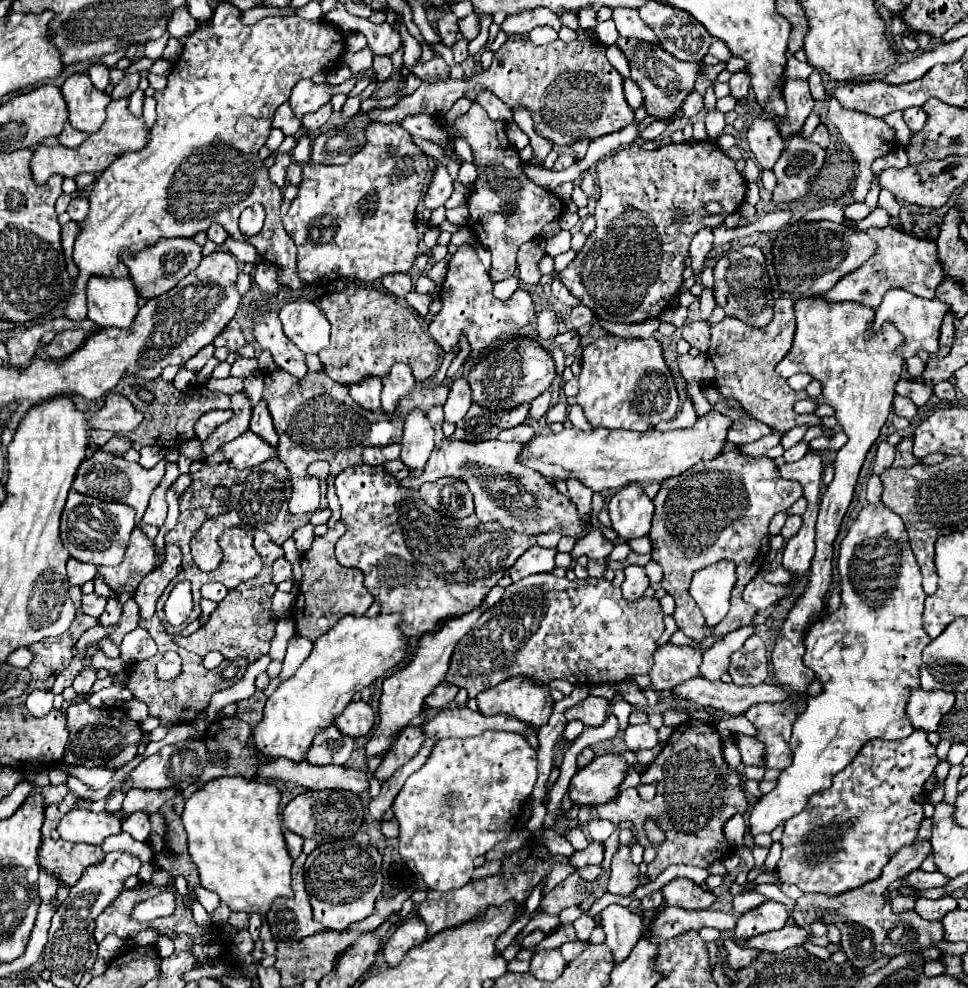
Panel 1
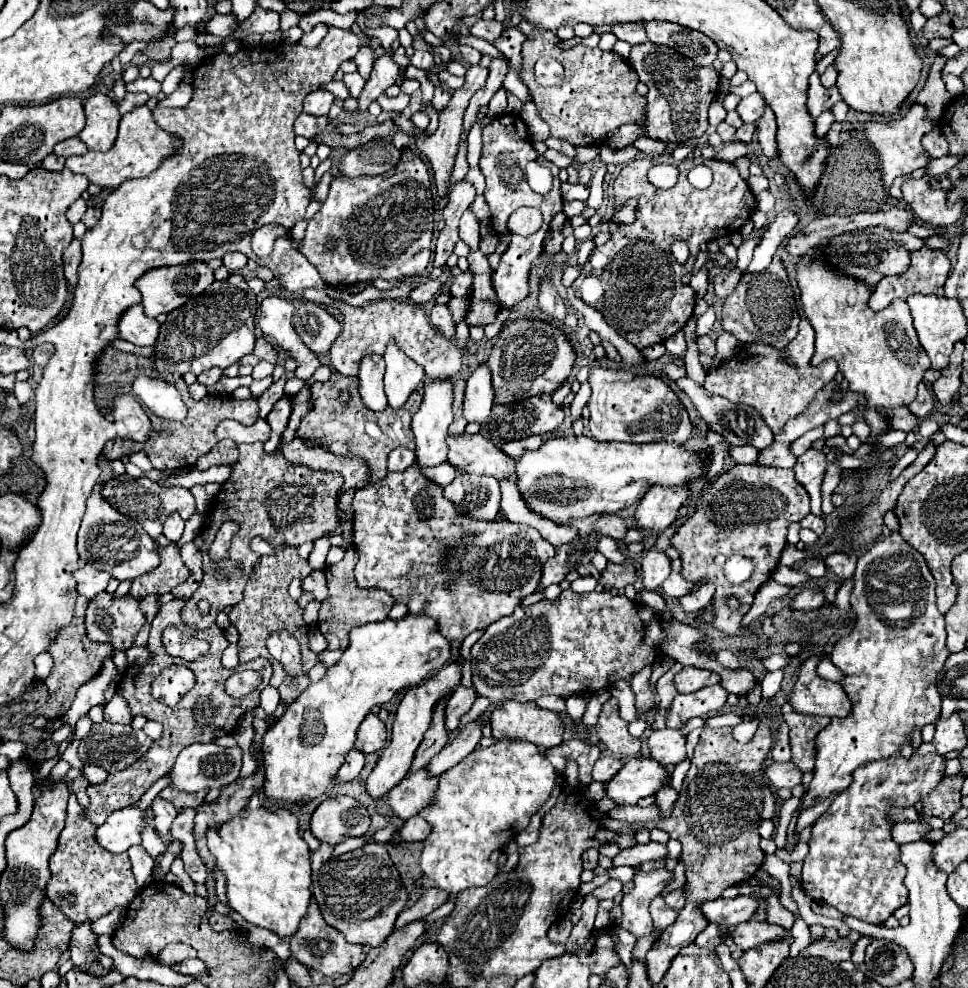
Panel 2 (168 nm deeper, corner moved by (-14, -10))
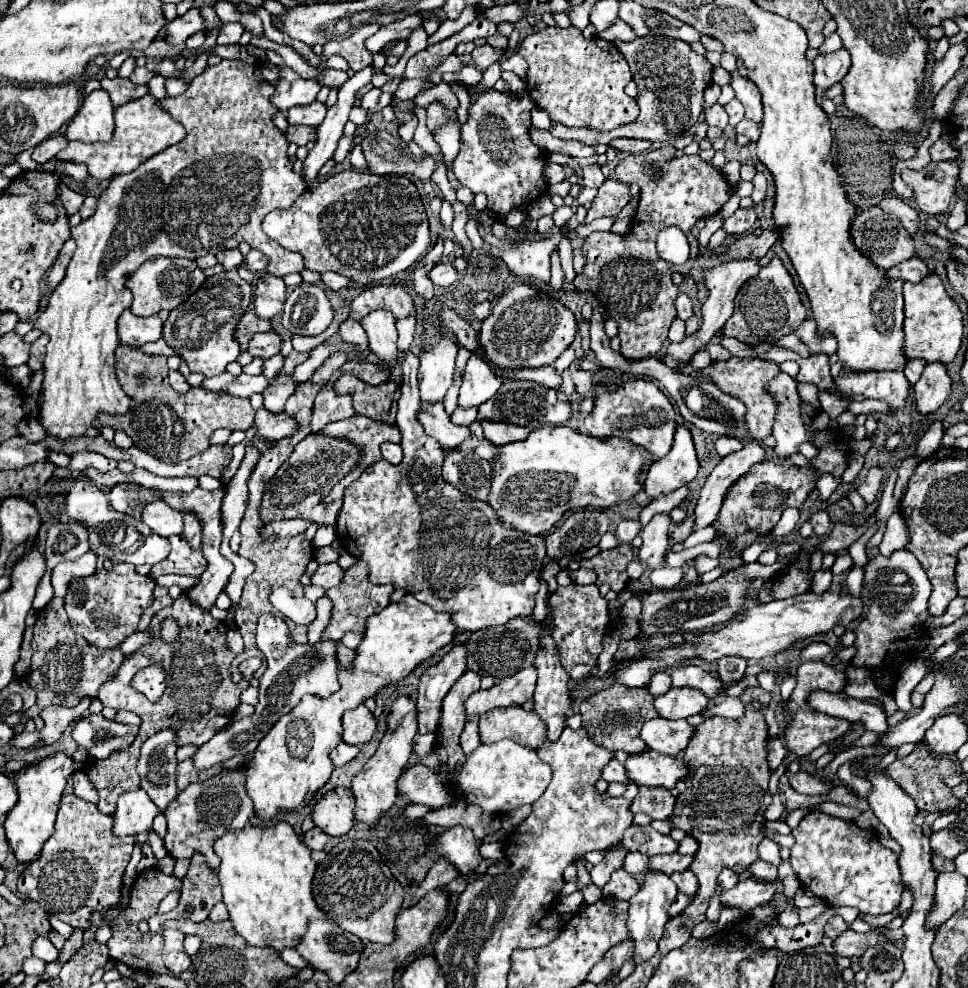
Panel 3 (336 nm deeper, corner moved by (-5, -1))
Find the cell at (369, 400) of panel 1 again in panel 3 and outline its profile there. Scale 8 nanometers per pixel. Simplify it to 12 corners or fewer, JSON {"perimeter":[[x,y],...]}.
{"perimeter":[[354,319],[340,323],[340,337],[360,355],[368,353],[362,325]]}

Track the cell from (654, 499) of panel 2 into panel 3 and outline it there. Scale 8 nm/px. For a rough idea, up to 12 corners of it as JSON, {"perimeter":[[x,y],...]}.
{"perimeter":[[678,425],[670,453],[650,467],[652,499],[690,483],[698,459],[688,427]]}

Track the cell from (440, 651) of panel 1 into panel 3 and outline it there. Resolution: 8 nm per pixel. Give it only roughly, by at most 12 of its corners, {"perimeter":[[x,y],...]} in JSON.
{"perimeter":[[398,697],[378,751],[352,779],[354,817],[374,827],[394,805],[418,731]]}

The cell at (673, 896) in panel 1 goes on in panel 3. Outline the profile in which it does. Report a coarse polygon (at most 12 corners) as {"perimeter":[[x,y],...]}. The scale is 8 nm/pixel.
{"perimeter":[[742,879],[722,893],[726,907],[744,913],[768,903],[776,883]]}

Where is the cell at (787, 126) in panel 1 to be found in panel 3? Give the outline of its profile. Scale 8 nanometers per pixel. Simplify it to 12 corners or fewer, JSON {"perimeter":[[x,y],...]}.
{"perimeter":[[838,49],[814,59],[814,85],[828,89],[850,69],[850,53]]}

